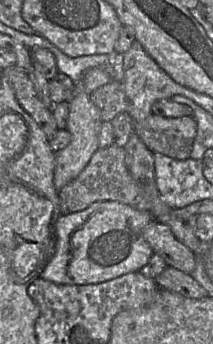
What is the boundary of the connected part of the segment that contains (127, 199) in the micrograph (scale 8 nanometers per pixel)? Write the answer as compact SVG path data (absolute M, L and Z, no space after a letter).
M115 144L95 152L82 172L59 191L61 215L82 211L97 201L117 201L137 210L149 210L149 197L132 178L125 158L124 147Z

